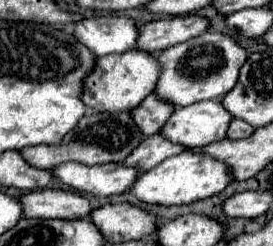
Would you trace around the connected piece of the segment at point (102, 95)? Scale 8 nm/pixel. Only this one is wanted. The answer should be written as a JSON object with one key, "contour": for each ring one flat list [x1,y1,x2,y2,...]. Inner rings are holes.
{"contour":[[131,49,125,53,97,57,95,67,83,79,81,99,83,99,85,107,93,109,93,111,107,111,107,113,131,111,147,95,153,93,157,77,159,77,159,63,155,61,153,55,147,55,145,51]]}

